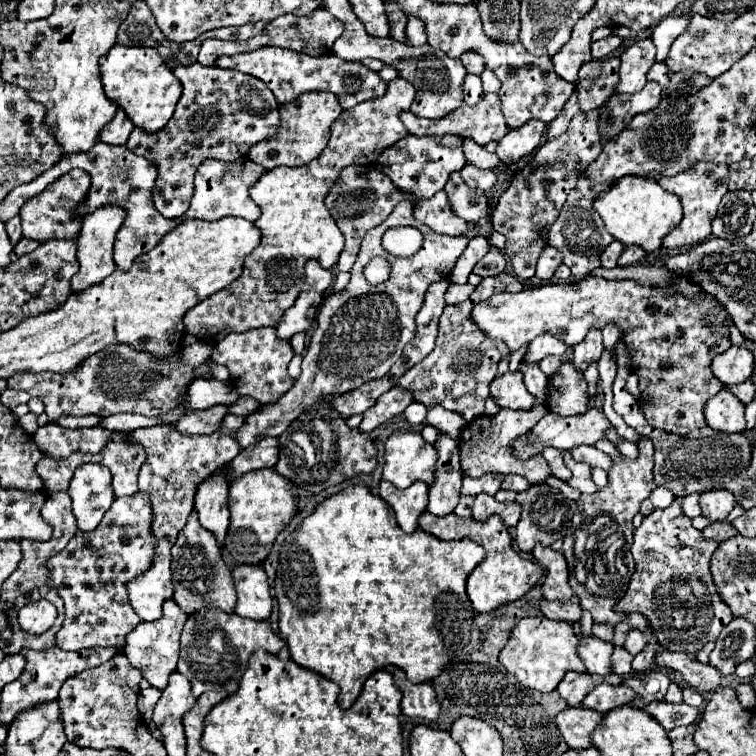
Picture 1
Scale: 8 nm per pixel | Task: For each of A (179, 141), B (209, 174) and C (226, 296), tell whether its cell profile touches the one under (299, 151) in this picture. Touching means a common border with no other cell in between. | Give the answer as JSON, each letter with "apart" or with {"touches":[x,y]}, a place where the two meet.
{"A":{"touches":[270,134]},"B":{"touches":[256,163]},"C":{"touches":[316,156]}}

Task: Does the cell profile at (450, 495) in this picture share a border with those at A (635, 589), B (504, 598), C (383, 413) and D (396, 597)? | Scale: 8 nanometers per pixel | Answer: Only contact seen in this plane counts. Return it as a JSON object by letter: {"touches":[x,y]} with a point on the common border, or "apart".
{"A":"apart","B":{"touches":[438,516]},"C":"apart","D":"apart"}

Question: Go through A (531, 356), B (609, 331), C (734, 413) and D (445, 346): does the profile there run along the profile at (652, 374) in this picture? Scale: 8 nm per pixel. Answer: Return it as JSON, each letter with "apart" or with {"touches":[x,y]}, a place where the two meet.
{"A":{"touches":[553,336]},"B":{"touches":[615,326]},"C":{"touches":[705,405]},"D":{"touches":[495,294]}}

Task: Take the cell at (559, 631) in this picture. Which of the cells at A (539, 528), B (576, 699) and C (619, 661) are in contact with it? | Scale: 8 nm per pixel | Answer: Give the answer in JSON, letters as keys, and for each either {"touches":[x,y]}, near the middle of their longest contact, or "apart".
{"A":"apart","B":{"touches":[568,672]},"C":"apart"}

